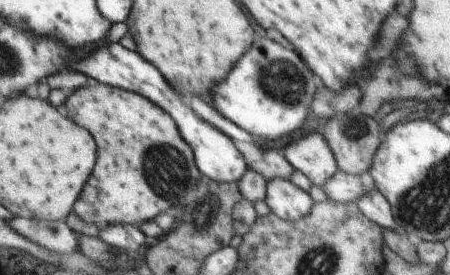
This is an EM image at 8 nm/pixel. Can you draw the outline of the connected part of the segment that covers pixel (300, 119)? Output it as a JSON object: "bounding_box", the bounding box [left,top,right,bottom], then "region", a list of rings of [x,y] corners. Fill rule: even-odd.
{"bounding_box":[211,39,317,141],"region":[[[257,39],[229,75],[211,87],[211,101],[225,119],[255,139],[275,141],[303,129],[317,94],[313,73],[297,53],[271,39]]]}

